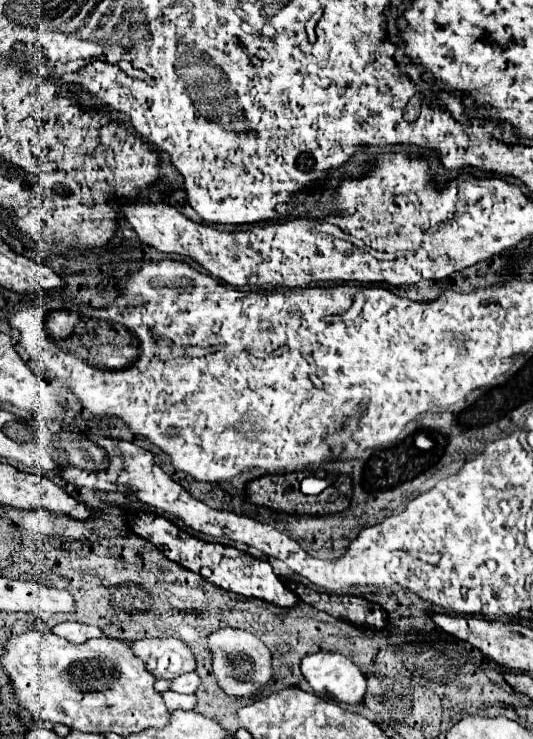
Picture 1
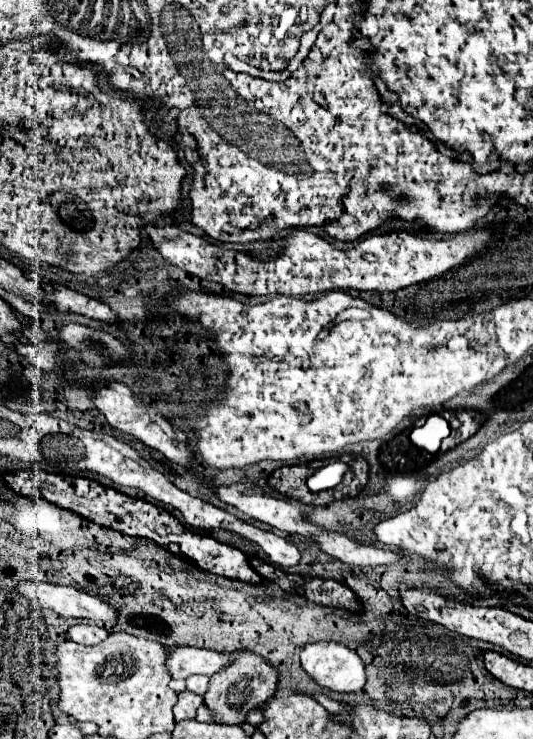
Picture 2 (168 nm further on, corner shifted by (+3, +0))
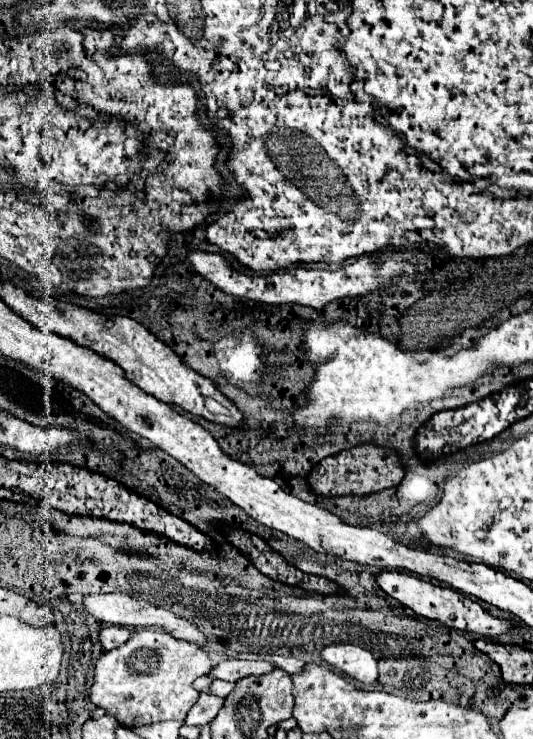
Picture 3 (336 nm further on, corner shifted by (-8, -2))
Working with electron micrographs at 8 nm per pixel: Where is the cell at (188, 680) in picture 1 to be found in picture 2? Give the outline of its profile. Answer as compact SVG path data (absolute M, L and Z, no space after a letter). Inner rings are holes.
M193 675L193 677L187 677L185 683L187 683L187 689L189 689L191 693L205 695L205 691L207 691L207 683L209 683L209 677L205 677L205 675Z

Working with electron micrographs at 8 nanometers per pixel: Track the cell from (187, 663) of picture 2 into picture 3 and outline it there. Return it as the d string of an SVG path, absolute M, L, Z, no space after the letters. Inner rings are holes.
M226 659L222 661L218 667L212 669L210 677L214 679L222 679L222 681L230 681L236 683L244 677L250 675L266 675L270 671L274 671L276 665L268 663L268 661L240 661L240 659Z

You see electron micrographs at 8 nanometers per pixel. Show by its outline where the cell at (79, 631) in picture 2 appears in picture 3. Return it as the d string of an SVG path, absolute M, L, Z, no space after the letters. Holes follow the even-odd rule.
M110 625L110 627L106 627L106 629L100 631L100 643L102 643L102 647L104 647L106 651L124 645L130 637L132 637L132 631L130 631L128 627Z

